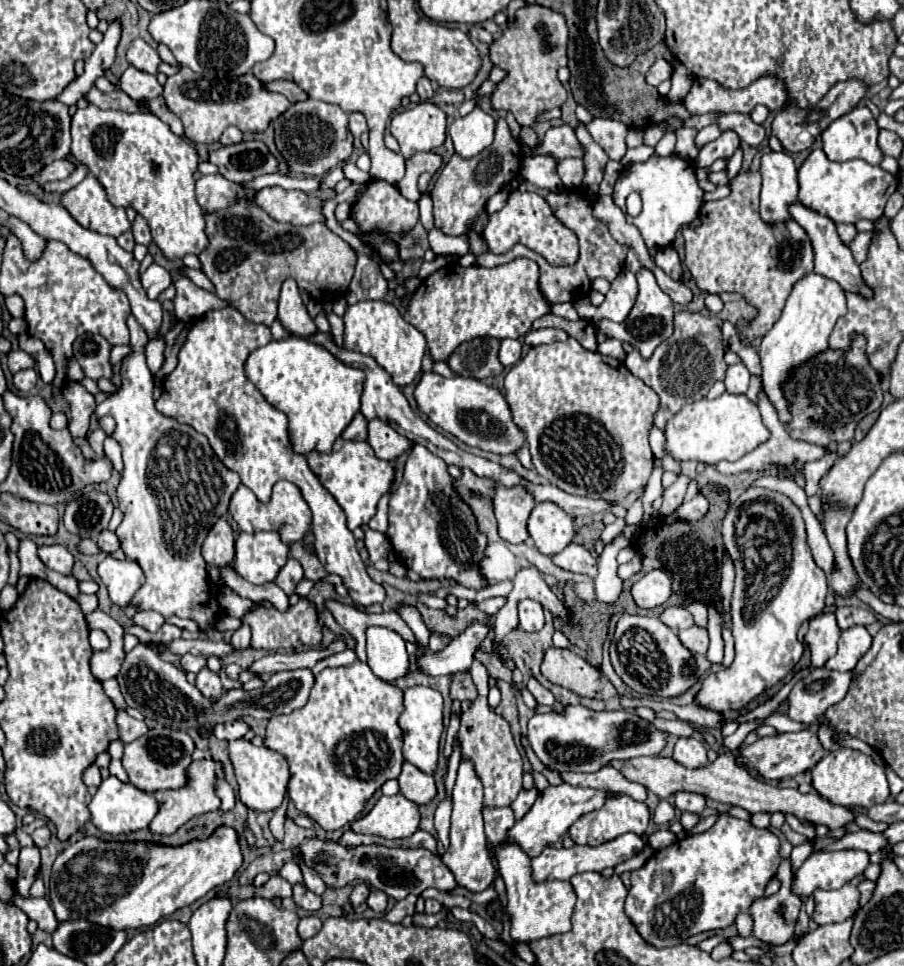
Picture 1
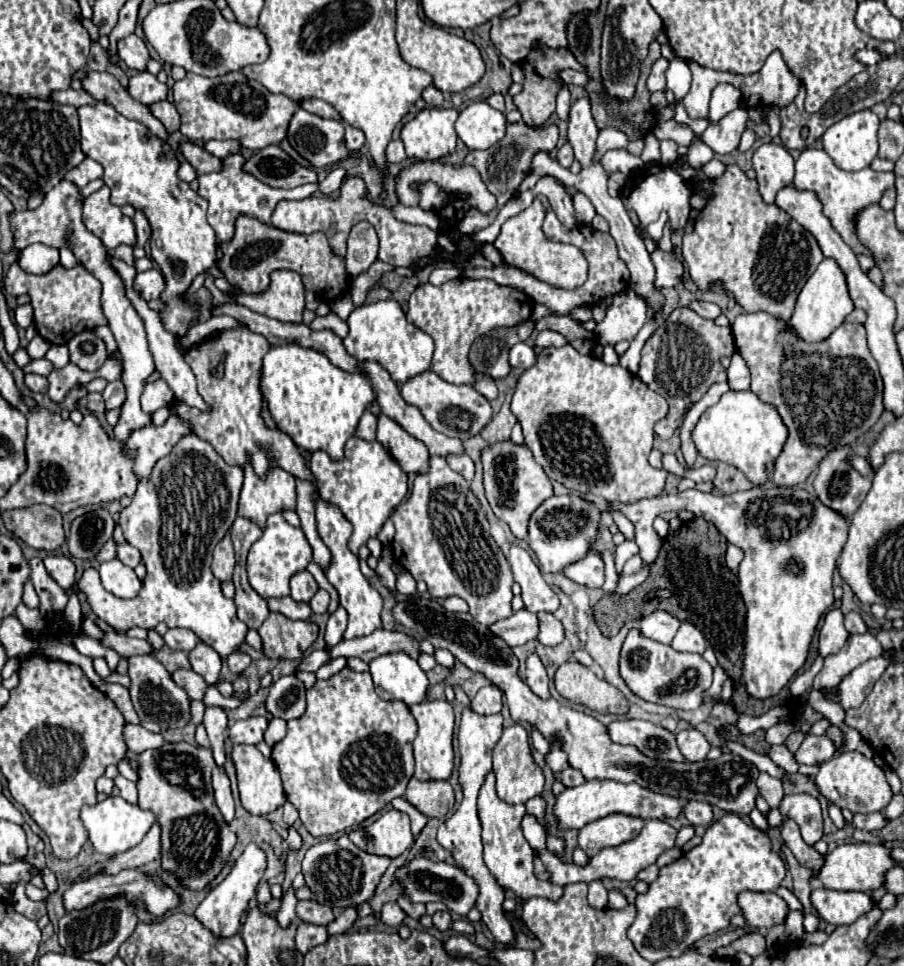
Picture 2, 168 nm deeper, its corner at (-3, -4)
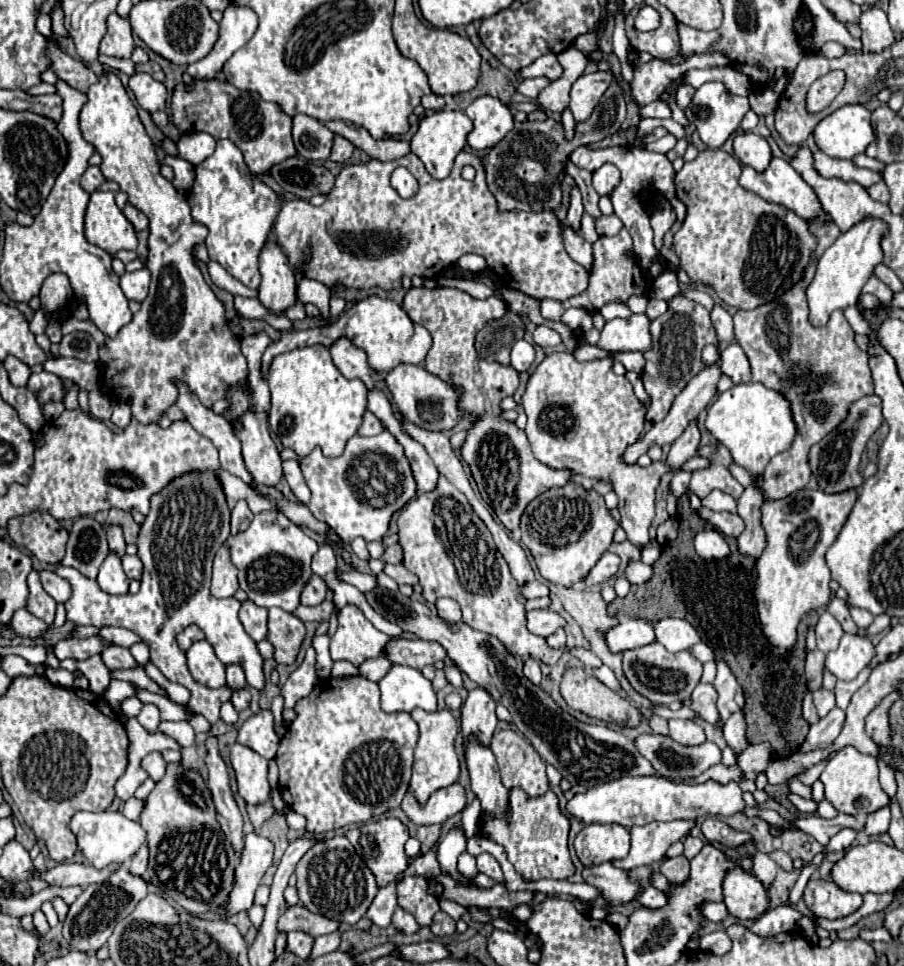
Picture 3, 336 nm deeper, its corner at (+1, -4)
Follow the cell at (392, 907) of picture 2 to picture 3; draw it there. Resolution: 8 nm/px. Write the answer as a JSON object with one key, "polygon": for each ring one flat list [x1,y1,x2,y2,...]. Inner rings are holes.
{"polygon":[[397,908,397,910,393,912,393,918,391,918,391,924,393,924,393,926,395,926,397,930,405,932,405,934,413,934,413,932,417,932,417,930,419,930,419,924,415,922,413,914,405,912,403,908]]}

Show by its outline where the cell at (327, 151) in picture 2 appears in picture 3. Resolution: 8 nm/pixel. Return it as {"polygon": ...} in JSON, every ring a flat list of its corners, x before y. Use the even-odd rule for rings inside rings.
{"polygon":[[297,114,293,116,293,142,297,148,297,154,301,154,307,160,327,160,331,154,335,134,321,124,319,120]]}

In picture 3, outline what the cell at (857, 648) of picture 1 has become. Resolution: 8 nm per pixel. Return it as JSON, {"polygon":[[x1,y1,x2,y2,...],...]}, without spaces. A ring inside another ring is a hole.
{"polygon":[[845,634,837,650,825,658,825,670,835,674,839,680,855,678,875,656,875,646,867,636]]}

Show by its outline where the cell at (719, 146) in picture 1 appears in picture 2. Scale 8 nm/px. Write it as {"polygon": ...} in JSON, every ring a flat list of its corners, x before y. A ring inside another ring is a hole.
{"polygon":[[737,108,735,112,729,112,723,116,723,120,717,120,707,126,707,130,701,134,701,140,717,154,729,154,739,146,739,138,747,126,747,110]]}

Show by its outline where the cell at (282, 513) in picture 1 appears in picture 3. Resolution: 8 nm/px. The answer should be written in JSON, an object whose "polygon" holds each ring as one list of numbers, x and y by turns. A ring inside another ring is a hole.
{"polygon":[[249,408,247,414,243,414,243,430,235,432,235,434,241,440,245,468,251,474,249,488,255,494,263,496,259,492,261,486,273,488,283,478,279,452,269,436,269,430,267,430,267,416,265,414,259,416,259,414,251,412,251,408]]}

